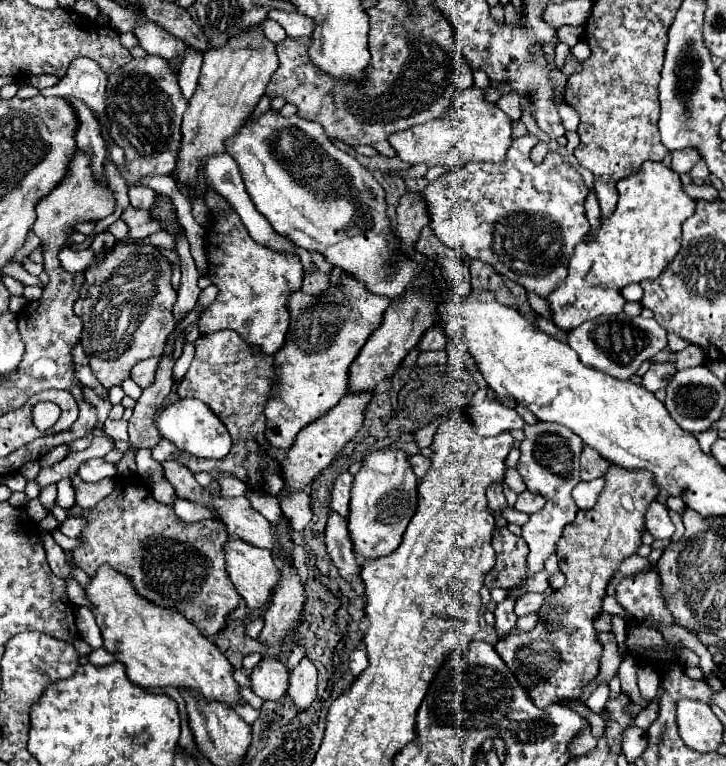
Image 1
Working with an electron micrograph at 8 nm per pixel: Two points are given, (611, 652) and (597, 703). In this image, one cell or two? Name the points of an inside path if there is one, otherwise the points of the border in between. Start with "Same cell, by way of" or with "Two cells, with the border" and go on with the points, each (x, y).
Two cells, with the border (584, 703), (589, 700), (593, 692), (598, 690), (600, 685), (608, 683)

